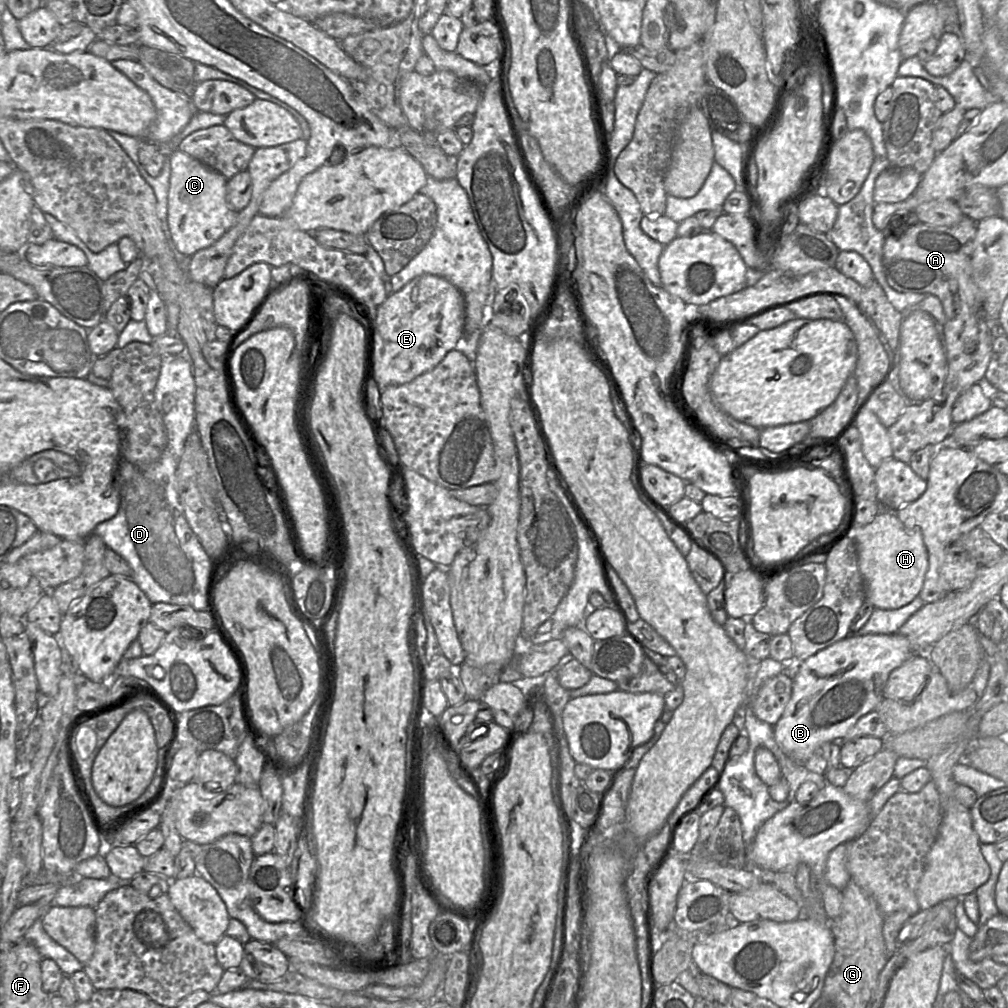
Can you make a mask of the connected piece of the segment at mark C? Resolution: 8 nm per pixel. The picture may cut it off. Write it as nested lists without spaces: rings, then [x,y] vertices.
[[[172,151],[167,221],[178,251],[187,257],[214,244],[237,220],[237,212],[226,201],[226,179],[222,174],[180,151]]]

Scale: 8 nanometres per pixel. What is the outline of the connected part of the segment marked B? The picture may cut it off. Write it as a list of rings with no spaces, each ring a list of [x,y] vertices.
[[[896,633],[890,635],[849,635],[809,657],[802,662],[793,679],[791,698],[781,718],[774,725],[776,742],[790,759],[801,765],[805,765],[820,750],[823,743],[842,742],[859,718],[875,710],[883,700],[883,689],[890,673],[900,667],[913,654],[908,639]]]

